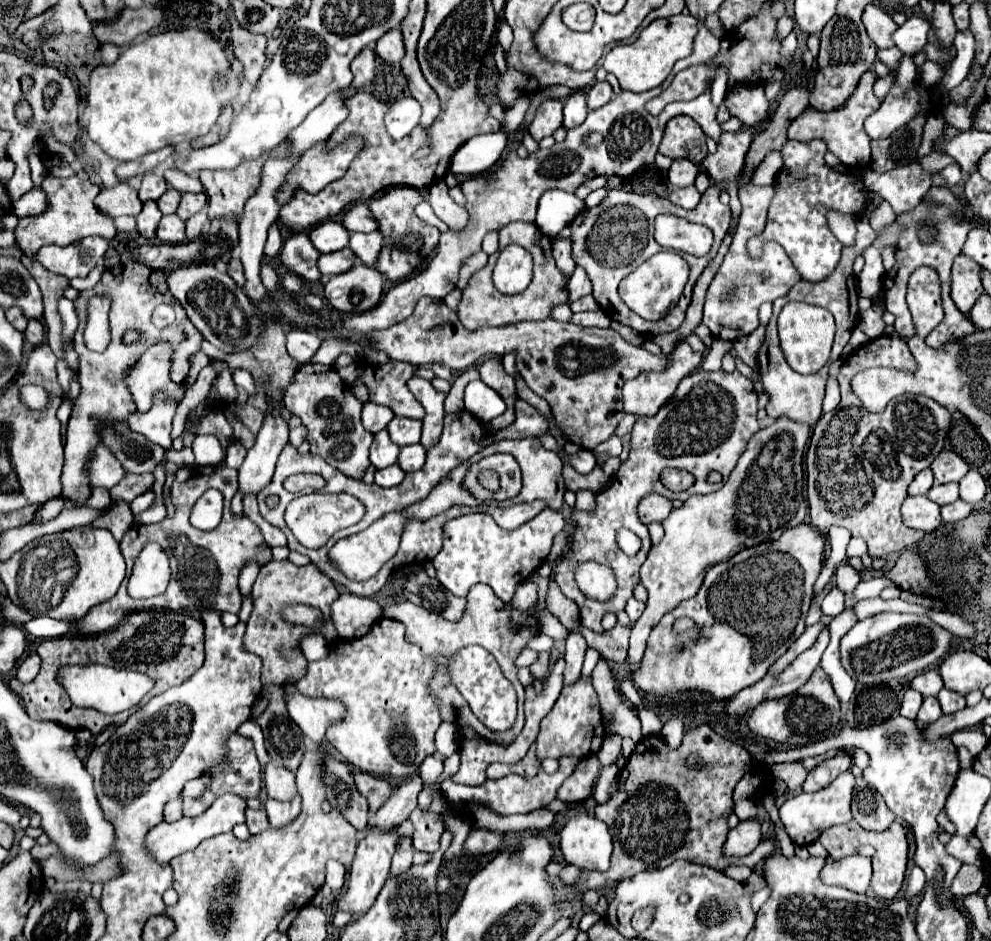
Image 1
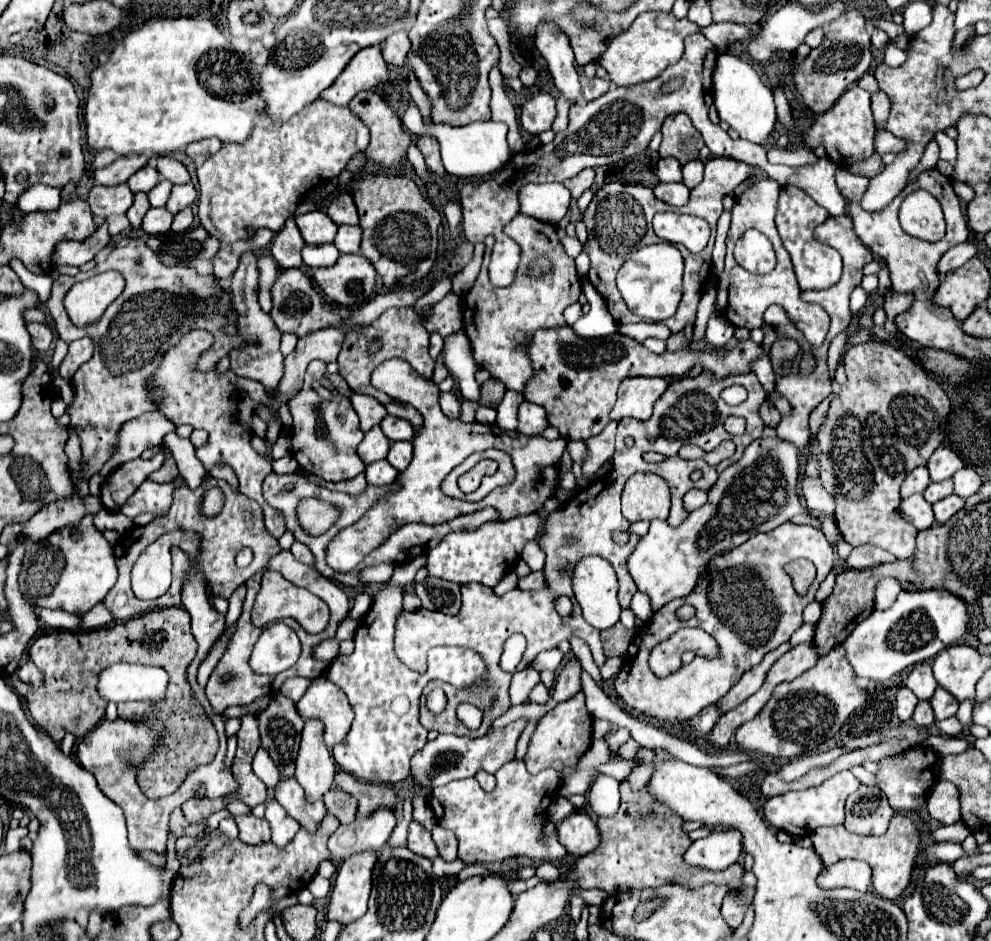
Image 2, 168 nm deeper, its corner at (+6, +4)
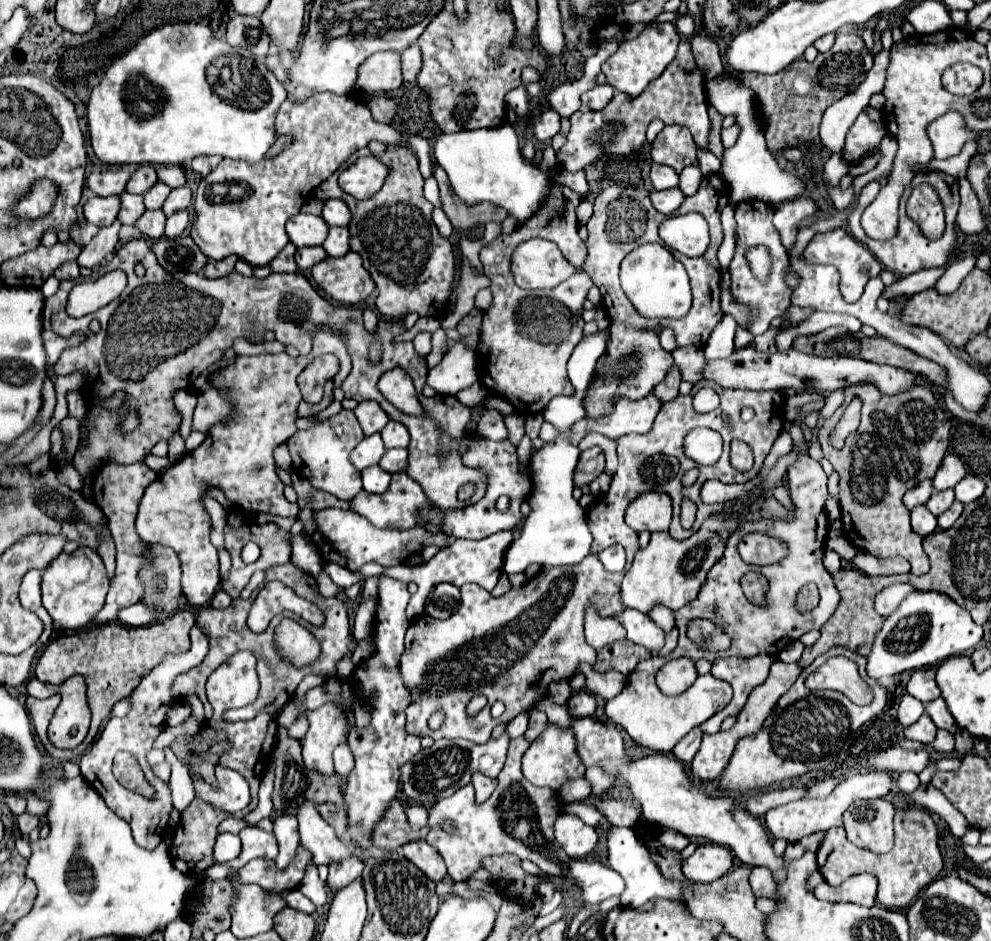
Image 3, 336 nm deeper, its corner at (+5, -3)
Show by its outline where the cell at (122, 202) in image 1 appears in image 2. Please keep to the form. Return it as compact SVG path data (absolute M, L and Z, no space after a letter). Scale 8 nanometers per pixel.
M94 185L88 195L88 205L94 215L110 217L110 215L122 215L132 205L132 191L130 187L116 185L116 187L102 187Z

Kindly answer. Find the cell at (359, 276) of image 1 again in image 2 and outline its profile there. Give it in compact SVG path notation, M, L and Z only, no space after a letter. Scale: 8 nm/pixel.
M340 255L332 267L314 269L314 281L336 303L344 307L362 305L374 291L376 269L362 255Z

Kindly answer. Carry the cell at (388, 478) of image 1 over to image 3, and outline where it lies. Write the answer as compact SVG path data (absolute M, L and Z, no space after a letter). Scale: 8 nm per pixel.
M371 466L371 468L363 470L363 490L365 492L381 494L389 488L389 484L391 484L391 474L385 472L383 468Z

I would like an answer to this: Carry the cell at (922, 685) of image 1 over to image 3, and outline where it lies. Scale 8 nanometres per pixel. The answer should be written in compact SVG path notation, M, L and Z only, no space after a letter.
M921 668L921 670L915 670L909 684L907 684L907 692L921 700L923 704L935 700L941 696L941 690L935 682L935 670L933 668Z

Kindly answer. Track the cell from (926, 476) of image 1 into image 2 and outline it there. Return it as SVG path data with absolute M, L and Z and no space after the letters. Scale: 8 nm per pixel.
M918 467L914 469L914 473L910 473L906 477L906 481L902 483L902 497L910 497L914 493L922 493L926 489L926 485L930 485L930 477L928 477L928 469L926 467Z

